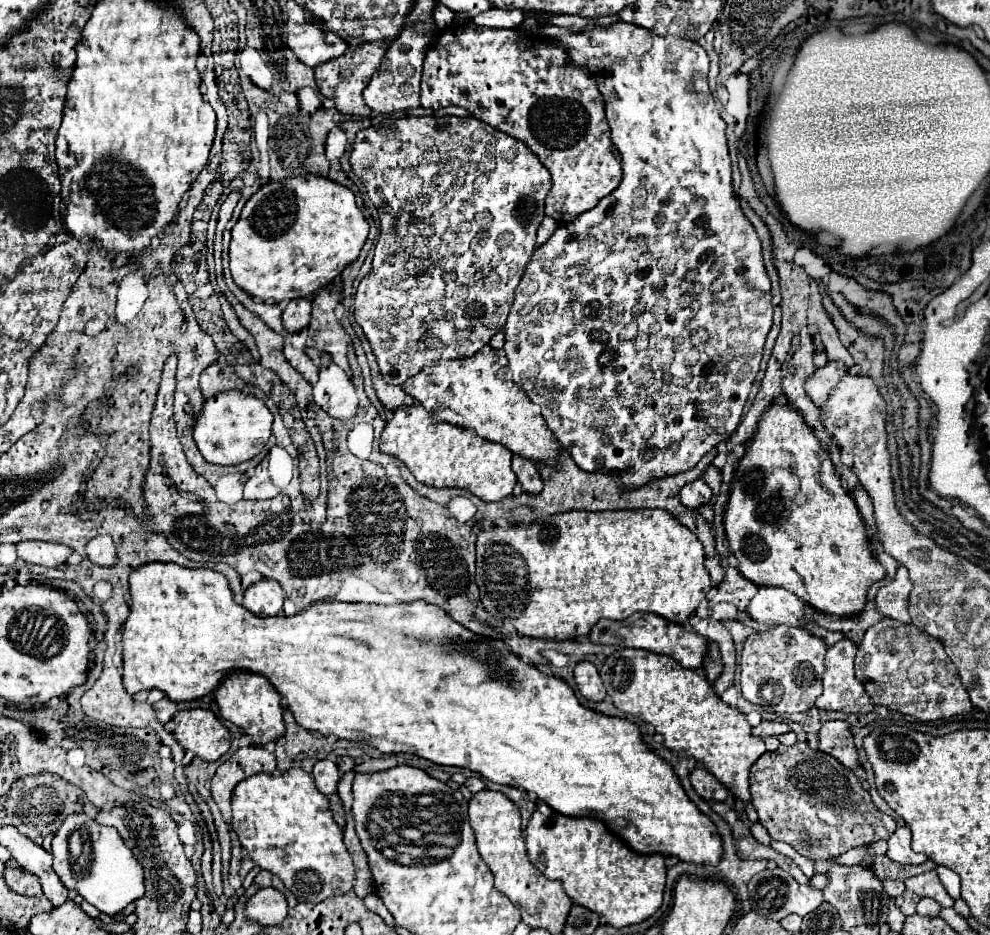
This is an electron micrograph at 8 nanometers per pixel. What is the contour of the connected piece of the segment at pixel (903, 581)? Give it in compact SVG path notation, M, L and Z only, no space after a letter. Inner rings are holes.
M899 566L895 576L877 592L875 598L875 606L877 612L889 618L895 618L903 624L911 622L909 612L907 612L907 600L909 600L909 592L911 592L913 584L909 580L909 572L905 566Z

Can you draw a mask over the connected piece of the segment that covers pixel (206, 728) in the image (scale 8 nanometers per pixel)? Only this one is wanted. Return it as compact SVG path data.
M203 708L179 710L173 716L175 740L203 760L219 760L231 746L231 734L221 720Z

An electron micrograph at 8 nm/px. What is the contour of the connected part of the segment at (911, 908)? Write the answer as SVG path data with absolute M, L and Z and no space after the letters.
M905 890L901 896L895 898L895 906L897 906L905 916L911 916L911 914L915 912L915 906L917 906L917 902L919 902L920 899L921 897L917 896L917 894Z

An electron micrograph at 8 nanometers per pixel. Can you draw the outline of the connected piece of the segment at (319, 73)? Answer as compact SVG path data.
M365 42L365 46L349 46L341 58L333 58L333 62L323 62L315 66L315 80L317 88L325 98L335 102L335 108L343 114L357 114L357 116L371 116L371 108L363 102L363 88L371 80L373 72L379 68L381 58L385 56L389 42Z

